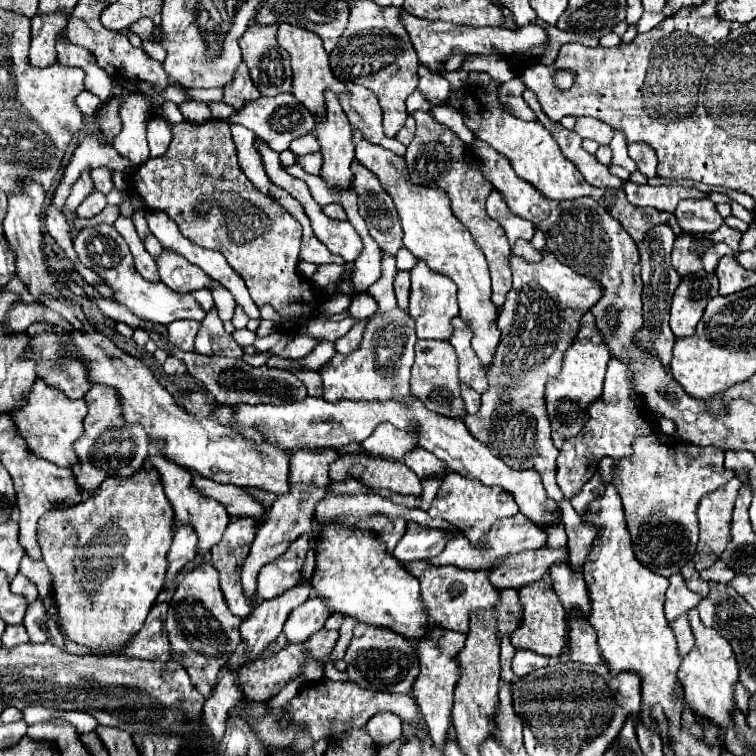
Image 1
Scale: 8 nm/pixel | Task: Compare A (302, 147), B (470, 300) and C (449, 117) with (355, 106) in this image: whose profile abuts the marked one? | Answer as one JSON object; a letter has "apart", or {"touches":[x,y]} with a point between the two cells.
{"A":"apart","B":{"touches":[376,143]},"C":"apart"}

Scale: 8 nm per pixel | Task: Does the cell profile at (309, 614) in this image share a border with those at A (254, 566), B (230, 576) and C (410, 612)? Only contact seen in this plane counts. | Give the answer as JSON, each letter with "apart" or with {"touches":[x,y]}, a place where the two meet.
{"A":"apart","B":"apart","C":{"touches":[323,600]}}

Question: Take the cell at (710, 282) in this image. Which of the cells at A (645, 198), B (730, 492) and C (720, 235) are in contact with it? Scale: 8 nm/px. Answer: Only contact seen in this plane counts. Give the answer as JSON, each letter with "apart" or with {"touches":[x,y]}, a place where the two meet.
{"A":"apart","B":"apart","C":"apart"}

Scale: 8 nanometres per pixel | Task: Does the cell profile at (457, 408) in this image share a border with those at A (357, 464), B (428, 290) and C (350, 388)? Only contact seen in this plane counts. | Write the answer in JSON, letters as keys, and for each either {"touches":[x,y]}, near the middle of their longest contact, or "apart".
{"A":"apart","B":{"touches":[433,338]},"C":{"touches":[410,372]}}

